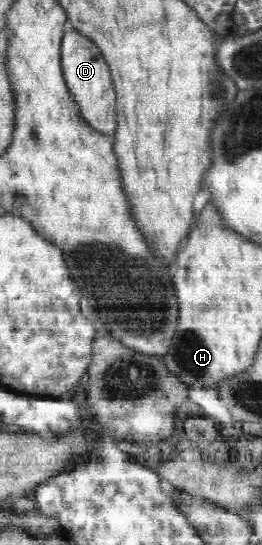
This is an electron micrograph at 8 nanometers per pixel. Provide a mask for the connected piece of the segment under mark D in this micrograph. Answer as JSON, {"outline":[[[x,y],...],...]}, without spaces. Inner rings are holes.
{"outline":[[[78,30],[64,34],[61,40],[61,65],[63,77],[71,91],[75,104],[79,106],[79,114],[94,130],[108,136],[115,136],[117,104],[113,87],[111,70],[104,60],[101,50]]]}

